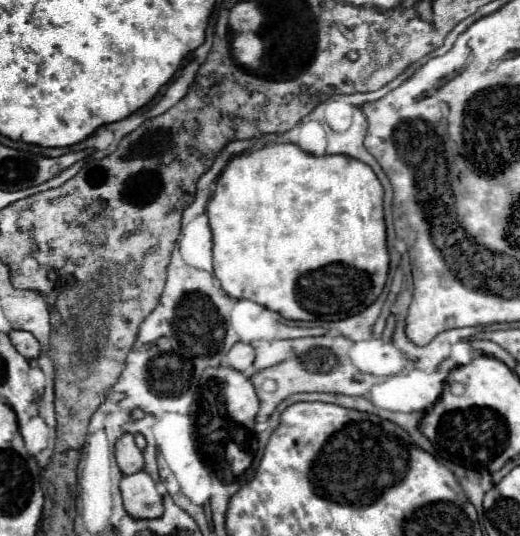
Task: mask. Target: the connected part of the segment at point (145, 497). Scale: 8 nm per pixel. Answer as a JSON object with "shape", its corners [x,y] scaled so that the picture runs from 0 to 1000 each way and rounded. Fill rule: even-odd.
{"shape":[[[283,881],[237,888],[233,896],[237,944],[260,970],[290,970],[313,959],[310,925],[298,914],[298,899]]]}

